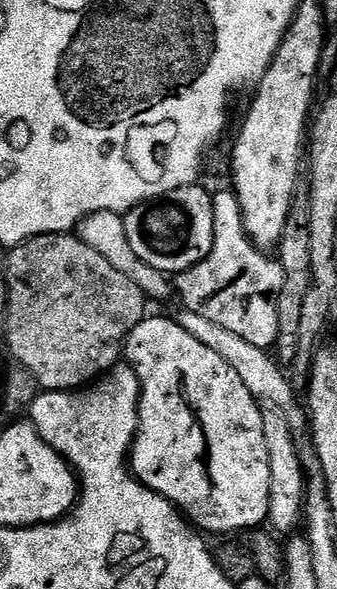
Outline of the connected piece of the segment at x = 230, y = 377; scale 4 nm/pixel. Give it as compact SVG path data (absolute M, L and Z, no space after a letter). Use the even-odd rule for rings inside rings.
M145 317L125 341L124 357L141 380L141 407L137 421L137 436L133 440L131 451L133 476L138 478L143 485L154 490L156 494L163 496L168 502L172 502L198 531L204 532L206 535L229 534L225 536L237 536L240 530L256 531L260 527L257 525L260 522L264 523L269 517L271 464L267 456L267 440L263 436L262 407L257 407L260 406L258 399L253 397L247 384L243 384L243 380L239 380L235 368L231 368L231 364L227 364L227 360L223 360L223 356L219 356L219 352L211 352L211 348L207 348L207 344L201 344L199 340L195 340L195 336L191 336L191 332L187 332L187 328L183 328L172 317Z

